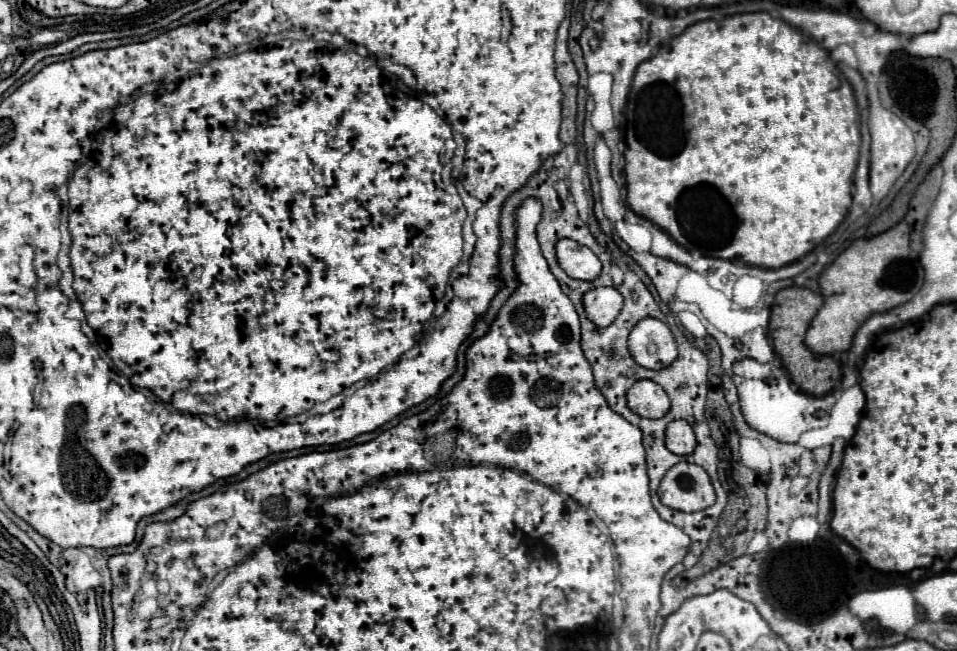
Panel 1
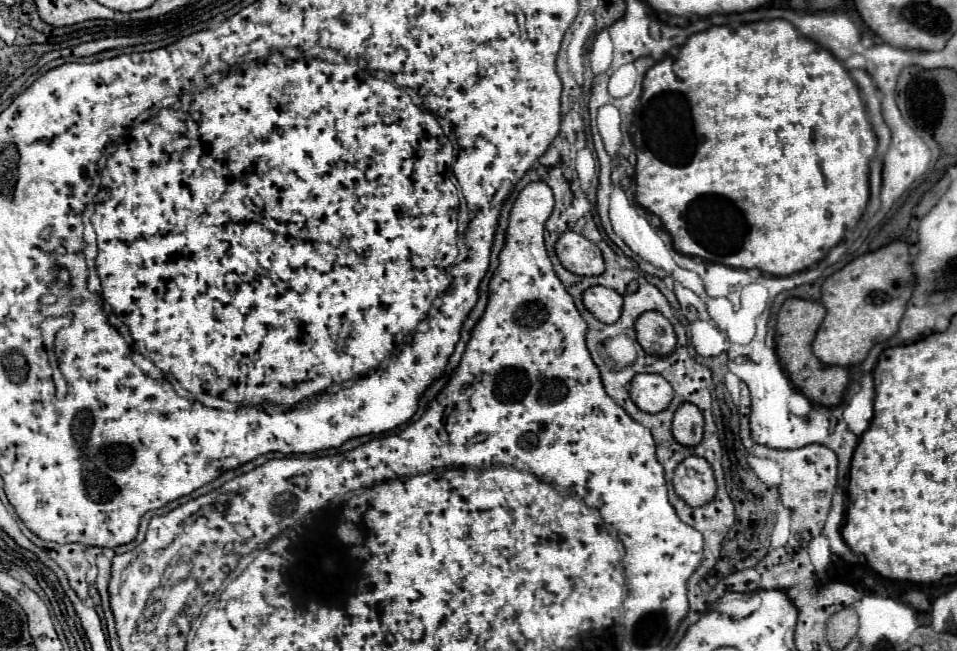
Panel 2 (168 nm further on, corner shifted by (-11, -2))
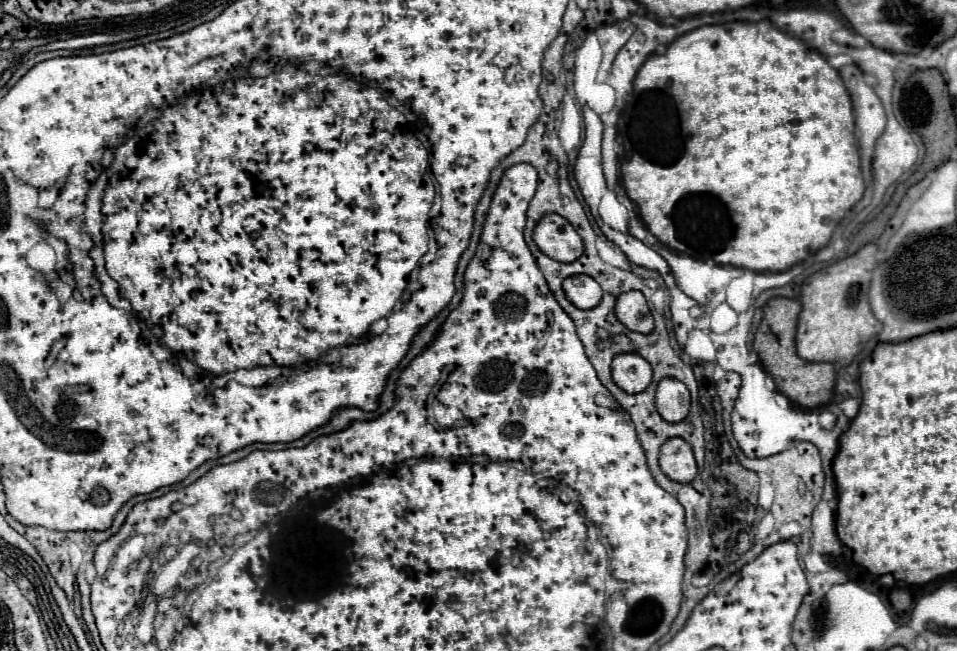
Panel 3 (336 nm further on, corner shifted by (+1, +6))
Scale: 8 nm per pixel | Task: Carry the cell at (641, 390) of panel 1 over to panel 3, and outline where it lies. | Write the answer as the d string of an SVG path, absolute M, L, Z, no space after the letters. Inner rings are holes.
M622 353L612 361L612 379L626 393L642 393L652 383L652 367L636 353Z

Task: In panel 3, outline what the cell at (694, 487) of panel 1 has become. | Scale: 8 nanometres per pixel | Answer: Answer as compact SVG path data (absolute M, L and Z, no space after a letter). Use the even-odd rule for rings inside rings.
M678 437L666 441L660 449L660 469L676 483L692 483L698 467L690 445Z

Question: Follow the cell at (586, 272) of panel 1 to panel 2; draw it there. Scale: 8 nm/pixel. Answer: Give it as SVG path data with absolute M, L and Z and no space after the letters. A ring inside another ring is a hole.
M566 231L556 241L556 255L560 263L576 275L604 273L604 259L600 249L576 231Z

